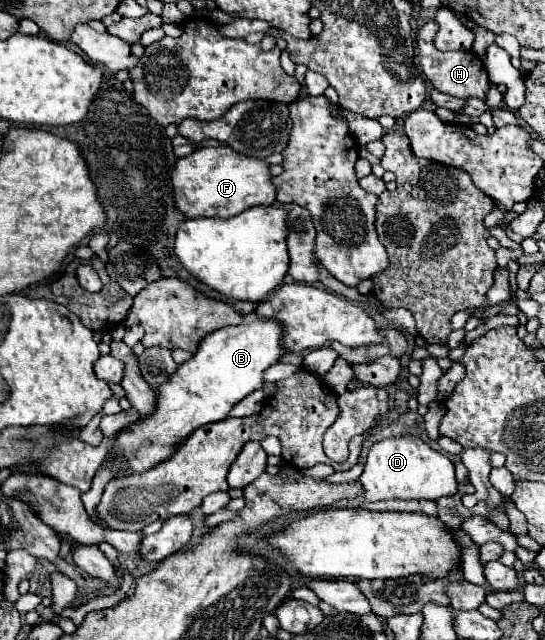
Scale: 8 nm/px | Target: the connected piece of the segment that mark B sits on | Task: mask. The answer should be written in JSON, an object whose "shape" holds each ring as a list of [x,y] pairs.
{"shape":[[[255,316],[253,320],[243,322],[239,326],[227,326],[227,328],[207,334],[201,340],[197,352],[191,356],[191,360],[179,364],[177,372],[165,384],[161,384],[157,388],[157,410],[153,412],[153,416],[139,420],[137,424],[129,426],[115,438],[119,456],[129,458],[129,468],[123,474],[143,472],[143,470],[151,468],[153,464],[163,462],[167,456],[171,456],[173,448],[179,442],[183,442],[195,428],[223,420],[239,400],[243,400],[247,394],[263,388],[263,372],[271,364],[279,362],[281,356],[285,354],[283,338],[285,338],[285,332],[283,332],[281,322],[265,318],[265,316]]]}

